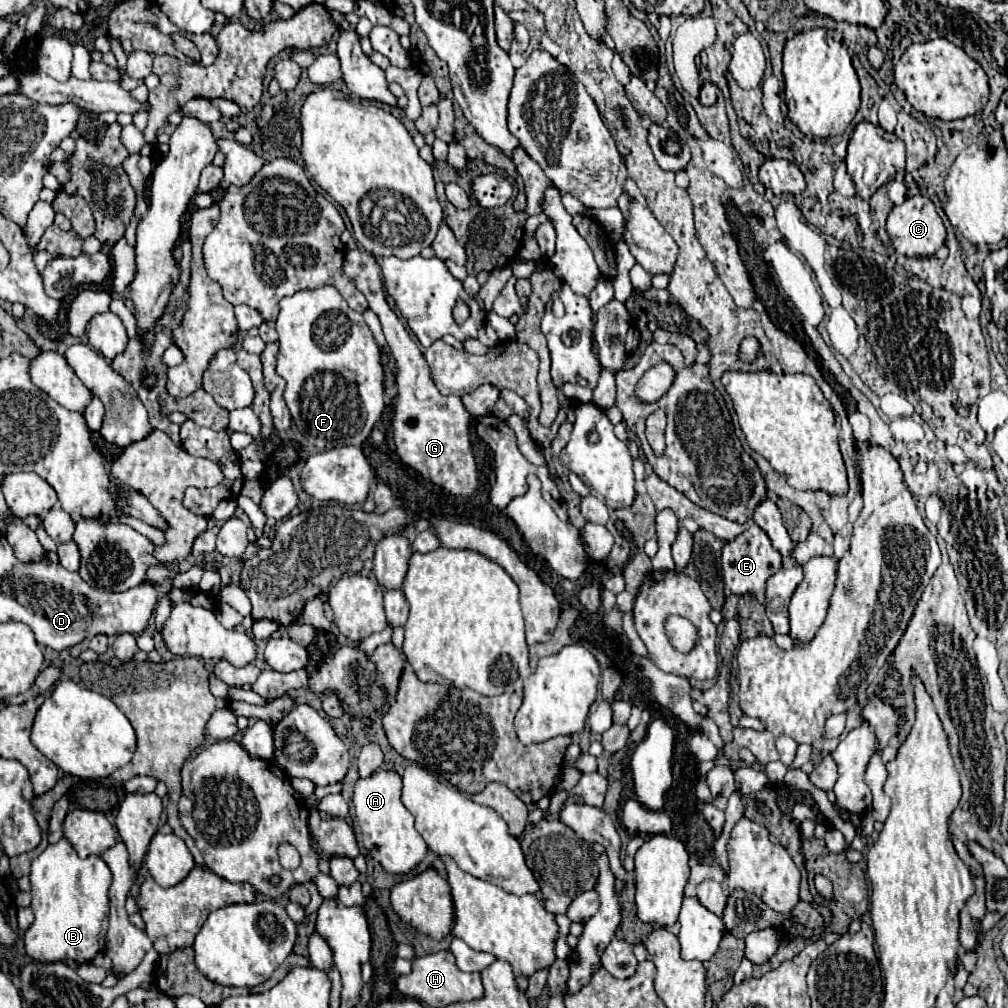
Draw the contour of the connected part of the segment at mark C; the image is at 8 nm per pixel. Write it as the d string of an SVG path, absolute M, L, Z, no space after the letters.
M926 196L906 198L900 206L894 206L888 216L886 230L888 230L888 236L892 240L892 246L896 248L896 252L900 252L904 256L914 256L914 258L932 256L938 248L944 246L944 240L946 240L944 222L938 216L932 200Z

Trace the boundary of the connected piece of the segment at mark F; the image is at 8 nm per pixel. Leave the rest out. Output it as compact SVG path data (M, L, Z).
M334 286L300 290L294 296L280 300L276 332L280 342L276 372L286 380L284 400L298 430L318 450L330 450L350 444L360 446L370 436L372 428L382 418L382 412L386 408L380 350L374 342L374 336L370 334L370 328L366 326L366 322L362 322L362 316L348 306L348 302Z

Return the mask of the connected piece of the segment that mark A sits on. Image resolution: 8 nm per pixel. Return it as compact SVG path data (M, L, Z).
M376 770L366 778L358 778L354 786L354 814L360 824L360 832L364 834L364 846L368 848L370 856L382 864L384 870L406 874L416 868L428 846L424 838L414 828L414 816L406 810L400 800L402 778L398 772L392 770Z

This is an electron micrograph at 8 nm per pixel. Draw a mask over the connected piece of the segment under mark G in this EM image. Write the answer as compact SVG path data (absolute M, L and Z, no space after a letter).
M362 248L348 250L344 256L344 272L354 282L354 286L366 296L368 308L378 314L384 336L398 364L398 382L396 382L398 398L396 398L396 408L394 408L392 426L390 426L396 454L400 456L404 464L420 472L430 482L442 486L446 492L454 496L472 496L478 490L478 466L476 466L474 452L470 446L468 410L464 408L458 396L454 394L444 396L434 386L426 358L422 356L412 336L406 332L396 312L386 302L386 294L382 286L382 272L380 272L376 258Z

